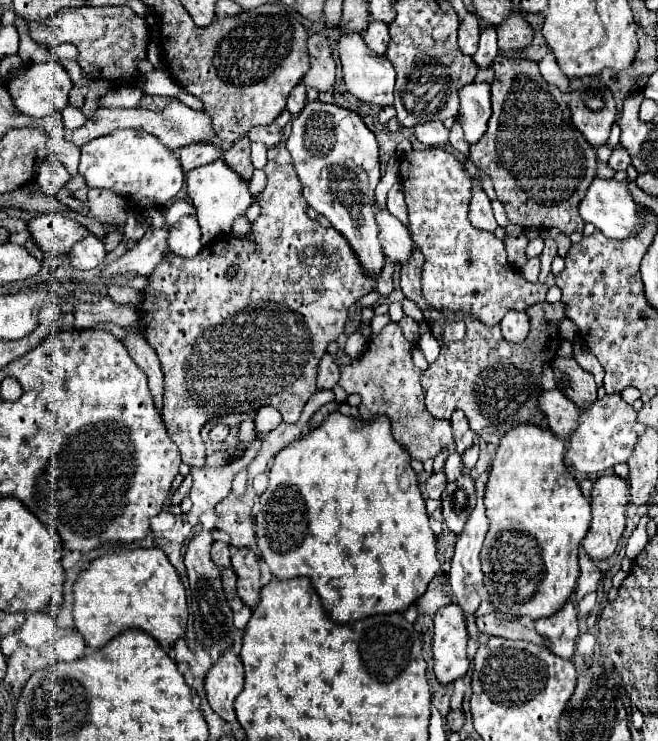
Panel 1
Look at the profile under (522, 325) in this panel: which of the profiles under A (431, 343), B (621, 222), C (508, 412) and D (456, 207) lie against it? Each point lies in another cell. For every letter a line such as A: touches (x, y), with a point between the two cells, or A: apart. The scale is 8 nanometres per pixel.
A: apart
B: apart
C: touches (526, 335)
D: touches (508, 311)

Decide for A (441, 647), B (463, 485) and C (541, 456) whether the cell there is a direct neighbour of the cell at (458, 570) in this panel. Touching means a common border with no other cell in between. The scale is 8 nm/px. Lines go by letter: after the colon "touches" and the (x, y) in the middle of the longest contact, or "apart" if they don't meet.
A: touches (460, 608)
B: touches (472, 509)
C: touches (485, 534)

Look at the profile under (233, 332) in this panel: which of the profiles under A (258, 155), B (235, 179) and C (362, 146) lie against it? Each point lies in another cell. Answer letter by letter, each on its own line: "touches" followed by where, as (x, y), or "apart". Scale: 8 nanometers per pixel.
A: touches (267, 158)
B: touches (217, 237)
C: touches (354, 252)

